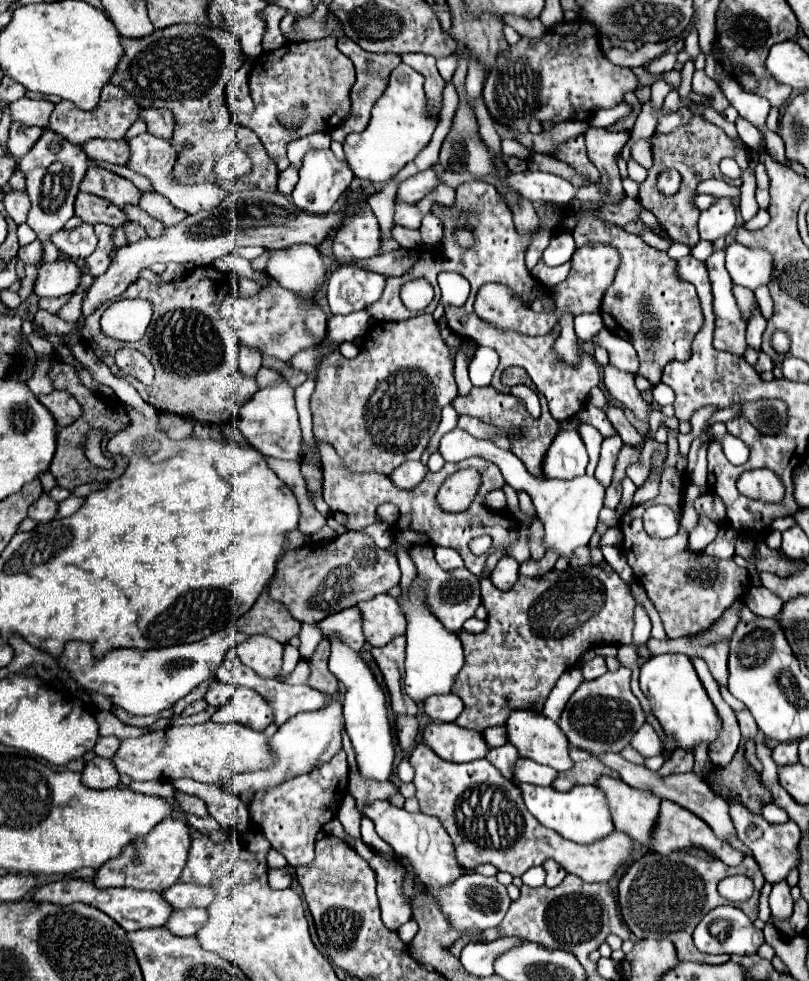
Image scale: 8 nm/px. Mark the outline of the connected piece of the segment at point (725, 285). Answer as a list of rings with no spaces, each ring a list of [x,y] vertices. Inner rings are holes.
[[[724,250],[714,252],[706,262],[712,294],[714,294],[714,314],[716,314],[716,332],[714,348],[744,356],[748,350],[746,342],[746,320],[738,316],[738,304],[732,294],[732,280],[724,268]]]

